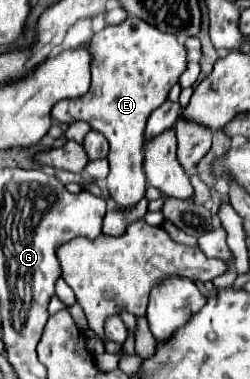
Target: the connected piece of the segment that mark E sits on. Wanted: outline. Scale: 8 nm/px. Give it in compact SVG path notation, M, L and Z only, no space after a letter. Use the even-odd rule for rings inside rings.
M130 16L122 24L106 26L102 32L94 34L90 50L94 60L92 86L88 94L74 100L60 100L52 108L52 118L60 124L82 120L106 136L110 142L110 174L106 178L106 186L112 200L116 200L120 208L128 208L146 192L146 174L142 170L142 132L146 130L146 120L150 112L168 98L170 88L186 70L186 48L178 44L174 34L160 32L144 20Z

